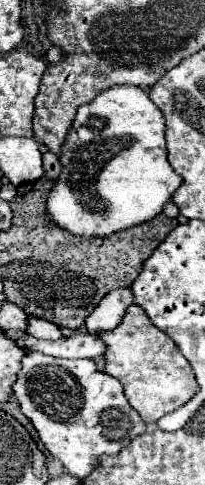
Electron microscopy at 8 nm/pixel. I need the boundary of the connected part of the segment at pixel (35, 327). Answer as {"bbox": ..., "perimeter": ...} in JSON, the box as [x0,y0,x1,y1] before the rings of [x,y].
{"bbox":[26,318,62,340],"perimeter":[[[28,318],[26,334],[34,336],[38,340],[58,340],[58,338],[62,338],[60,328],[52,326],[52,322],[46,322],[42,318]]]}

